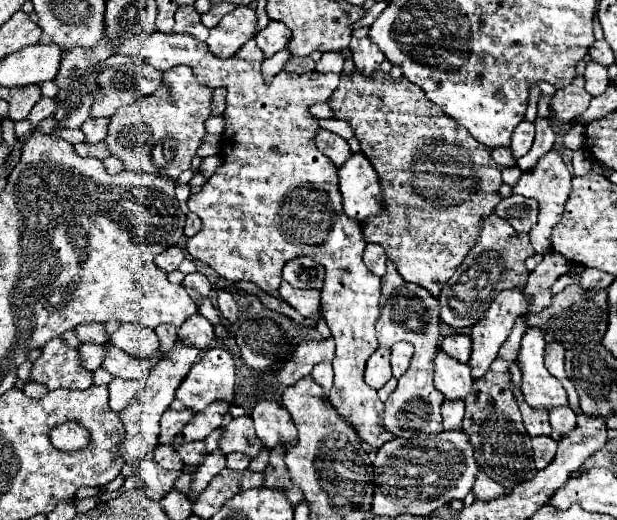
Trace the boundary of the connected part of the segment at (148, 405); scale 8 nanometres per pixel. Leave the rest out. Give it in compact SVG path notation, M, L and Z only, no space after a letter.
M176 339L176 345L160 357L160 361L156 363L156 367L150 371L150 377L146 381L146 385L142 387L142 391L130 401L130 405L126 409L120 411L120 419L126 427L126 439L120 443L120 455L124 457L124 461L128 463L128 457L142 457L138 461L134 461L134 469L142 463L142 461L152 461L154 457L154 447L158 445L158 421L160 421L160 415L170 407L170 403L174 401L174 391L180 387L184 375L190 371L192 363L196 363L200 355L200 349L198 347L192 347L192 345L186 345L184 341Z

